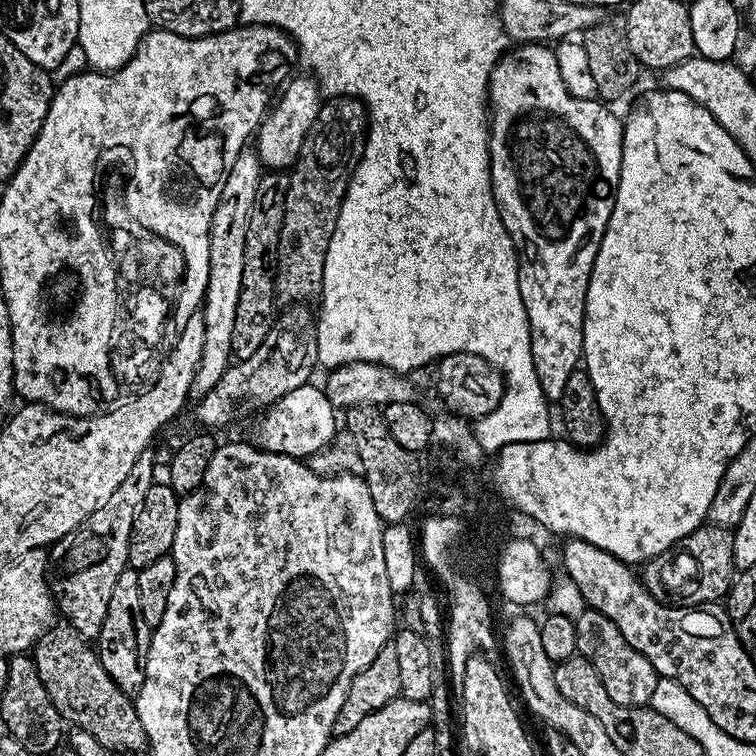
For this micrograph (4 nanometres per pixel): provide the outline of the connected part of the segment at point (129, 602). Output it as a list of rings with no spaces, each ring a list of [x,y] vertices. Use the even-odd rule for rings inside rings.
[[[129,567],[118,574],[118,582],[114,582],[110,606],[106,606],[106,618],[98,637],[100,661],[106,674],[110,674],[118,690],[122,690],[130,698],[135,698],[142,690],[142,682],[146,678],[148,647],[152,641],[150,623],[144,617],[144,592],[140,589],[140,576],[137,569]]]

